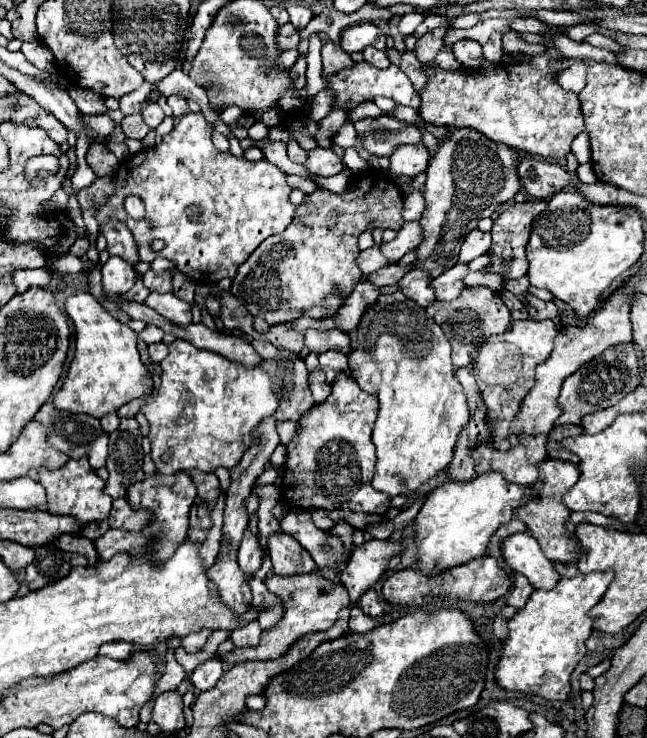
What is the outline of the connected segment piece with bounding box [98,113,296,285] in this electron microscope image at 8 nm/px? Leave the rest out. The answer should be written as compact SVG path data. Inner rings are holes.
M202 113L184 115L174 129L162 137L162 143L150 149L140 151L124 161L120 161L116 173L112 175L116 191L108 197L106 205L98 209L98 223L104 217L116 217L124 221L138 245L140 259L150 263L148 243L162 239L166 247L156 257L166 257L176 263L176 267L196 283L218 283L222 277L234 277L238 267L250 257L250 253L270 235L282 233L292 222L296 205L290 201L292 187L286 183L286 173L280 171L274 163L260 159L248 161L238 159L232 153L222 153L212 145L212 125L206 123ZM128 195L138 195L146 205L146 215L142 219L130 219L124 213L124 199Z

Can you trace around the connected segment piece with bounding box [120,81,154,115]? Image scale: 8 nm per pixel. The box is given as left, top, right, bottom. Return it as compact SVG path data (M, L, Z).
M146 81L140 89L132 91L130 95L124 95L124 97L120 99L120 111L122 111L124 115L140 113L142 107L144 107L144 103L148 101L148 97L150 97L150 93L152 93L152 87L154 87L154 85L152 85L150 81Z

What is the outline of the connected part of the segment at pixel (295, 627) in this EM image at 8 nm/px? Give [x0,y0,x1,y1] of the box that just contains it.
[226,569,354,663]

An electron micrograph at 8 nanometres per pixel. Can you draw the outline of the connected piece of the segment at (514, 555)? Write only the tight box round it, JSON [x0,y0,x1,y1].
[502,533,560,589]

